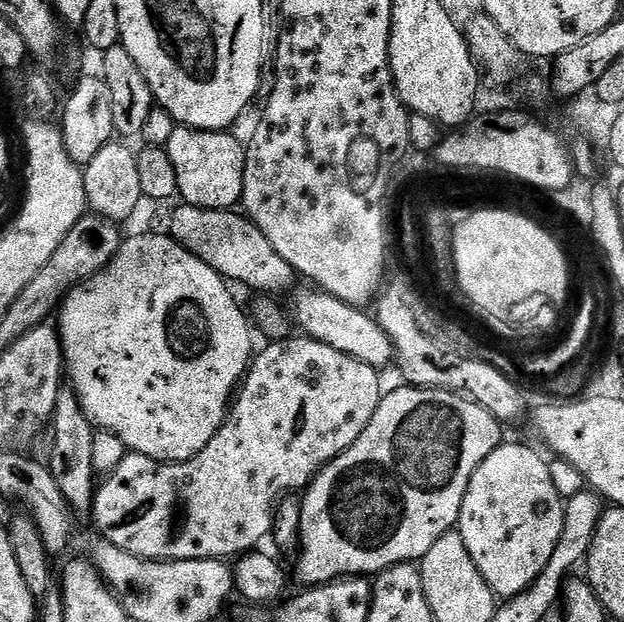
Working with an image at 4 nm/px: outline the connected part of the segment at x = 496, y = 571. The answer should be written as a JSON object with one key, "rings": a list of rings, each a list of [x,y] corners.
{"rings":[[[506,440],[476,468],[468,492],[464,492],[456,529],[464,540],[464,548],[468,548],[468,556],[472,556],[476,568],[480,568],[480,576],[484,576],[495,596],[505,600],[523,594],[536,576],[548,568],[548,560],[552,560],[552,552],[556,552],[556,544],[560,544],[564,532],[565,511],[564,499],[556,492],[556,484],[552,484],[550,462],[542,459],[532,447]]]}

